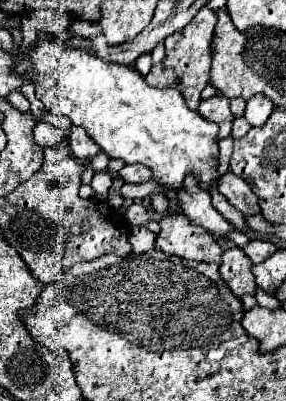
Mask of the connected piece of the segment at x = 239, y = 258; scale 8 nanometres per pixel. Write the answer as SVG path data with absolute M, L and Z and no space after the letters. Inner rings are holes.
M229 247L223 251L223 263L219 267L219 273L223 277L223 281L231 287L231 291L237 297L243 295L255 295L255 281L253 281L253 273L251 273L251 259L243 253L243 249L239 247Z

